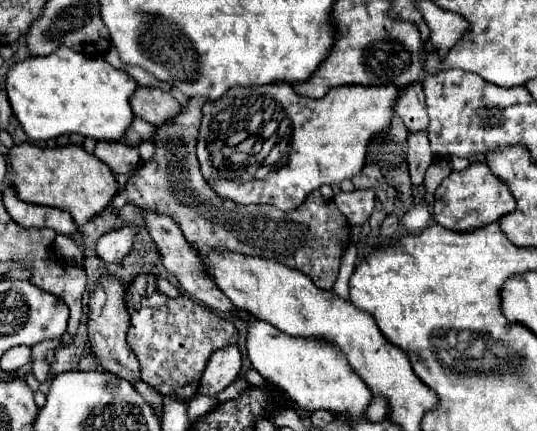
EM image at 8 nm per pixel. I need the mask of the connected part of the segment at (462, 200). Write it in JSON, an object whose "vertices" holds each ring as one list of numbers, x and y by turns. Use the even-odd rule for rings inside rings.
{"vertices":[[471,163,463,171,451,171,449,177,445,177,437,187,433,217,447,229,471,231,511,213,515,205,515,197,509,193,509,187,501,177,495,177,495,173,491,173,485,163]]}

